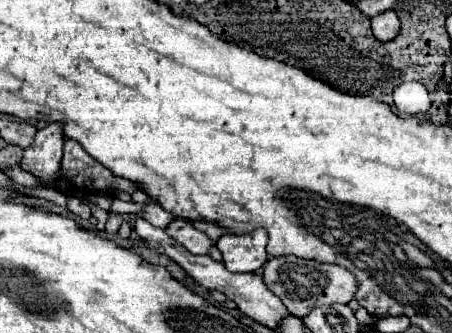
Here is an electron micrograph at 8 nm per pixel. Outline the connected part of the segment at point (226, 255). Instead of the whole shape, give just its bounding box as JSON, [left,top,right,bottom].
[215,230,267,272]

